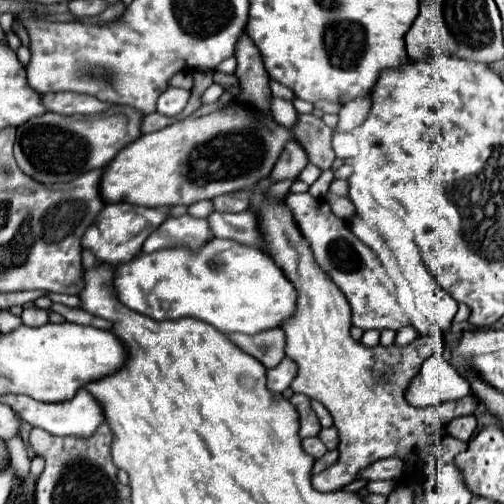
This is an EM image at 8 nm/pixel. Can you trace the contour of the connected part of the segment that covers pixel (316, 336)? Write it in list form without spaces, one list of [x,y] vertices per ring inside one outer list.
[[[268,177],[250,189],[250,207],[258,217],[262,249],[274,259],[274,263],[278,263],[298,291],[292,319],[280,325],[286,335],[286,357],[292,357],[292,361],[298,363],[298,375],[294,377],[290,389],[320,401],[334,419],[340,435],[340,457],[332,467],[314,475],[312,485],[322,493],[340,491],[344,485],[356,481],[360,477],[358,473],[370,467],[372,461],[386,457],[406,459],[416,447],[434,447],[446,433],[446,423],[460,415],[472,415],[478,407],[478,399],[468,395],[460,401],[446,401],[424,409],[412,407],[406,401],[406,389],[412,377],[432,353],[442,349],[440,339],[434,339],[432,335],[418,337],[404,347],[364,347],[354,341],[350,337],[350,307],[344,293],[336,287],[336,283],[332,283],[332,279],[328,279],[328,275],[324,275],[324,271],[320,271],[320,267],[316,267],[312,247],[308,247],[304,235],[300,235],[300,229],[292,219],[292,211],[284,207],[284,197],[276,199],[268,195],[268,187],[272,183],[276,181]]]

